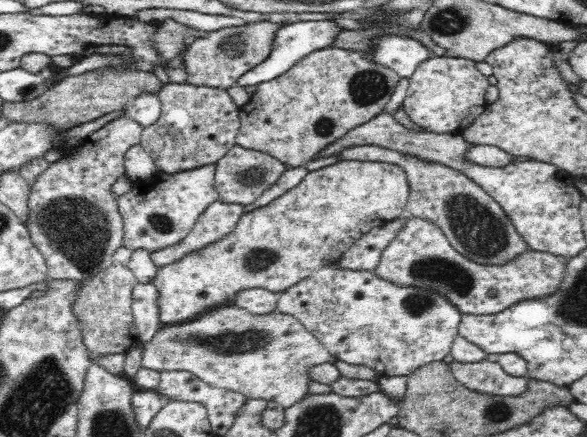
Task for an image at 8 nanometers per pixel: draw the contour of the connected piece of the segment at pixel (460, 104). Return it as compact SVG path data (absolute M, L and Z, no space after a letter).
M457 57L425 59L406 81L407 92L401 107L417 127L433 133L461 134L485 111L486 92L490 88L488 77L477 70L476 62Z

